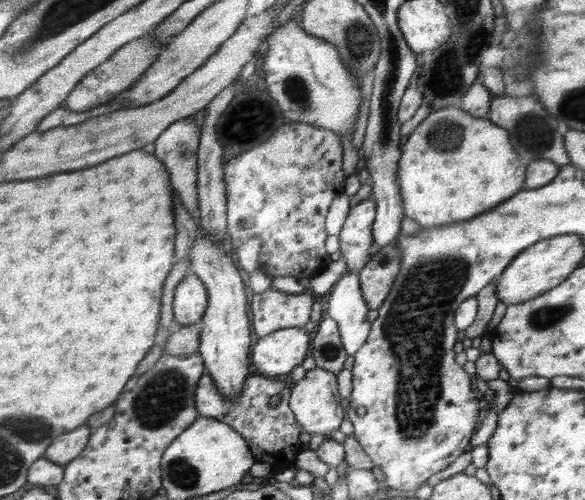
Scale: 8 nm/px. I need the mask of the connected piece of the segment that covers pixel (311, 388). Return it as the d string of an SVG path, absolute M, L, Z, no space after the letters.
M319 367L306 370L304 378L293 384L290 407L302 427L312 436L327 436L338 431L342 423L346 423L346 415L349 414L349 411L346 411L346 399L342 398L342 383L338 383L338 374Z

